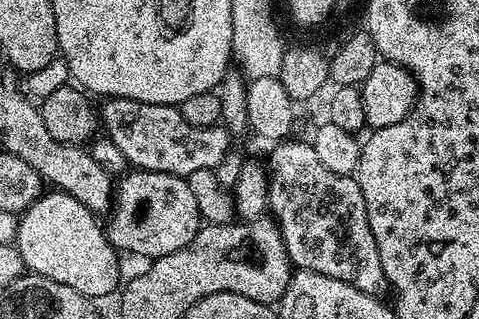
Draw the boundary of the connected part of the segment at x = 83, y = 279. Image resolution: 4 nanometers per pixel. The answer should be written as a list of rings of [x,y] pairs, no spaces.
[[[59,191],[45,192],[34,204],[19,214],[20,226],[16,236],[16,250],[22,255],[25,270],[37,273],[39,277],[54,279],[54,283],[66,283],[74,287],[83,297],[97,299],[107,293],[115,294],[120,281],[121,254],[108,242],[108,235],[103,224],[98,222],[97,214],[92,213],[78,199]]]

